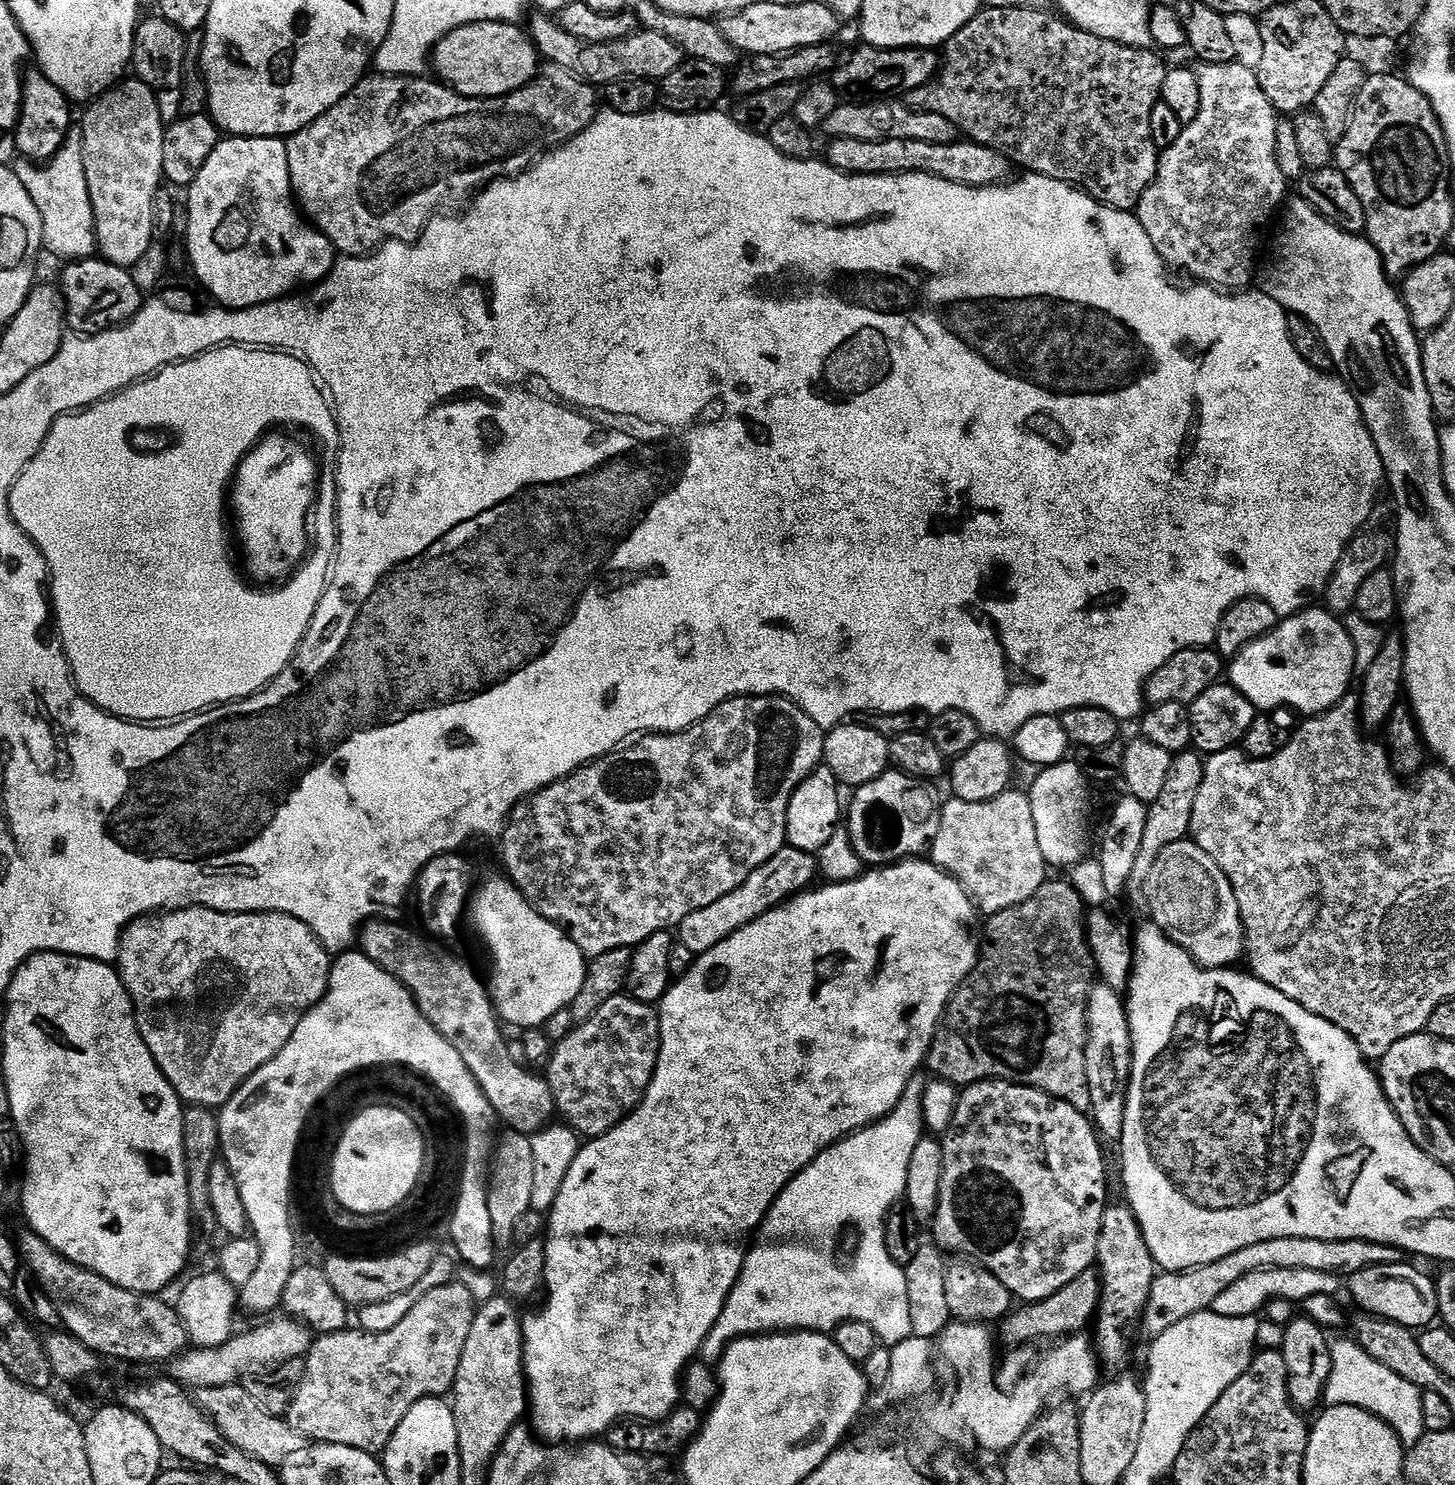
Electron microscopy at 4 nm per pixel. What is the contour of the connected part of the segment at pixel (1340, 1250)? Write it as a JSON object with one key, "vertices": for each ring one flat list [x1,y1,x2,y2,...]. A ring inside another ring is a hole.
{"vertices":[[1270,1238,1266,1242,1254,1242,1254,1246,1234,1250,1234,1254,1226,1254,1226,1258,1218,1258,1218,1262,1210,1262,1206,1266,1187,1268,1181,1272,1161,1271,1152,1284,1152,1293,1148,1295,1142,1325,1149,1332,1149,1337,1158,1337,1170,1330,1170,1326,1182,1322,1182,1318,1209,1311,1214,1298,1218,1298,1222,1290,1226,1290,1239,1279,1246,1278,1246,1274,1258,1270,1318,1270,1322,1274,1347,1278,1358,1274,1358,1270,1366,1270,1379,1264,1398,1264,1401,1260,1399,1248,1369,1240]]}

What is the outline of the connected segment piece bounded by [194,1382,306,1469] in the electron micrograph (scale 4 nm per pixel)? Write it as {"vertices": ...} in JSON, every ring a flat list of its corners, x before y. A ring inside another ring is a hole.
{"vertices":[[243,1383,227,1384,226,1386,210,1386,209,1388,197,1388,194,1399,197,1407,214,1426,221,1432,228,1443,233,1444,238,1450,244,1452,250,1458,258,1458,258,1462,269,1464,274,1469,290,1458,290,1454,298,1454,306,1446,305,1438,278,1416,266,1414,250,1398,248,1388]]}

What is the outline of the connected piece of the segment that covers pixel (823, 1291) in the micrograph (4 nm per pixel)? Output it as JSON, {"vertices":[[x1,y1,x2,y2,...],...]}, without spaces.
{"vertices":[[913,1078,906,1086,898,1106,892,1113,882,1117,876,1124,871,1124,868,1128,861,1128,860,1131,845,1136,843,1140,836,1144,831,1144,822,1154,818,1154,818,1158,811,1160,782,1190,782,1194,772,1203,772,1208,766,1214,764,1221,760,1223,760,1227,751,1241,744,1257,742,1270,726,1298,726,1306,722,1310,722,1314,718,1314,718,1322,714,1322,710,1334,706,1334,706,1342,702,1342,699,1359,703,1363,709,1366,719,1365,721,1358,724,1357,725,1350,732,1345,733,1340,739,1340,741,1336,795,1331,832,1334,835,1333,839,1324,851,1320,866,1322,866,1326,870,1326,870,1330,874,1330,877,1341,884,1346,896,1345,912,1335,909,1295,906,1292,906,1274,904,1268,896,1264,894,1258,890,1258,890,1254,886,1250,884,1219,888,1217,889,1210,897,1207,898,1201,903,1197,906,1190,906,1174,910,1170,910,1158,914,1155,914,1146,918,1146,918,1142,922,1139,924,1115,922,1114,920,1099,924,1097,924,1086,925,1081,923,1079]]}

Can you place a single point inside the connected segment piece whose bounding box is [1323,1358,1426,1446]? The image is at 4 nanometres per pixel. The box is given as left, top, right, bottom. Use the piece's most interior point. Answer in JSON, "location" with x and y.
{"location":[1362,1383]}

